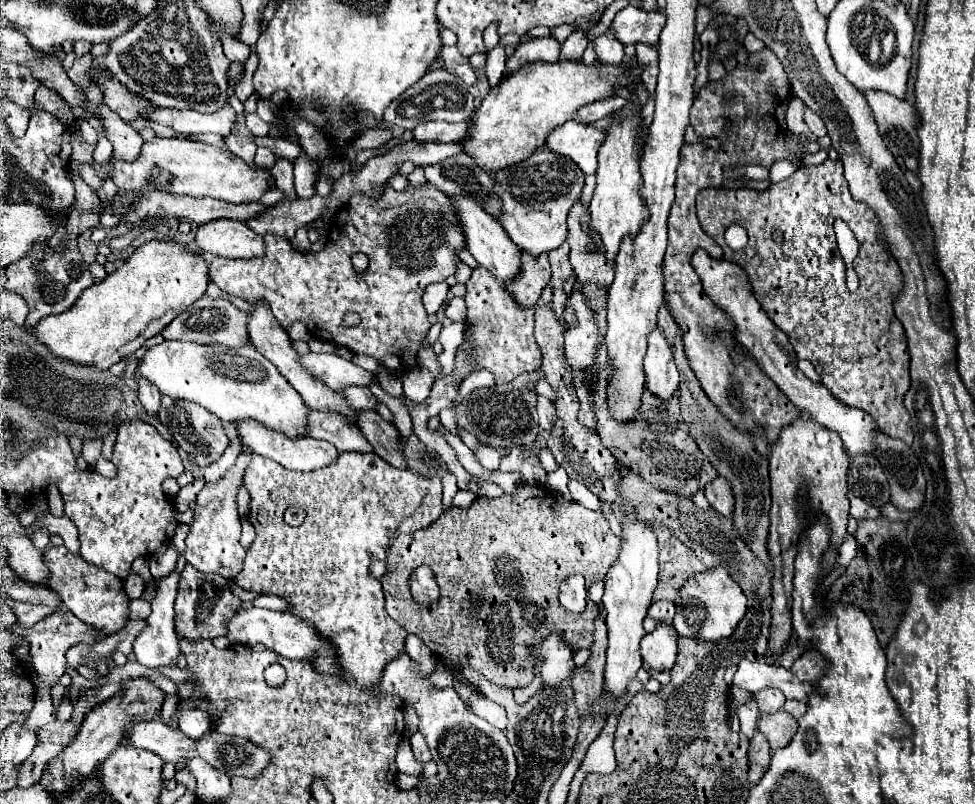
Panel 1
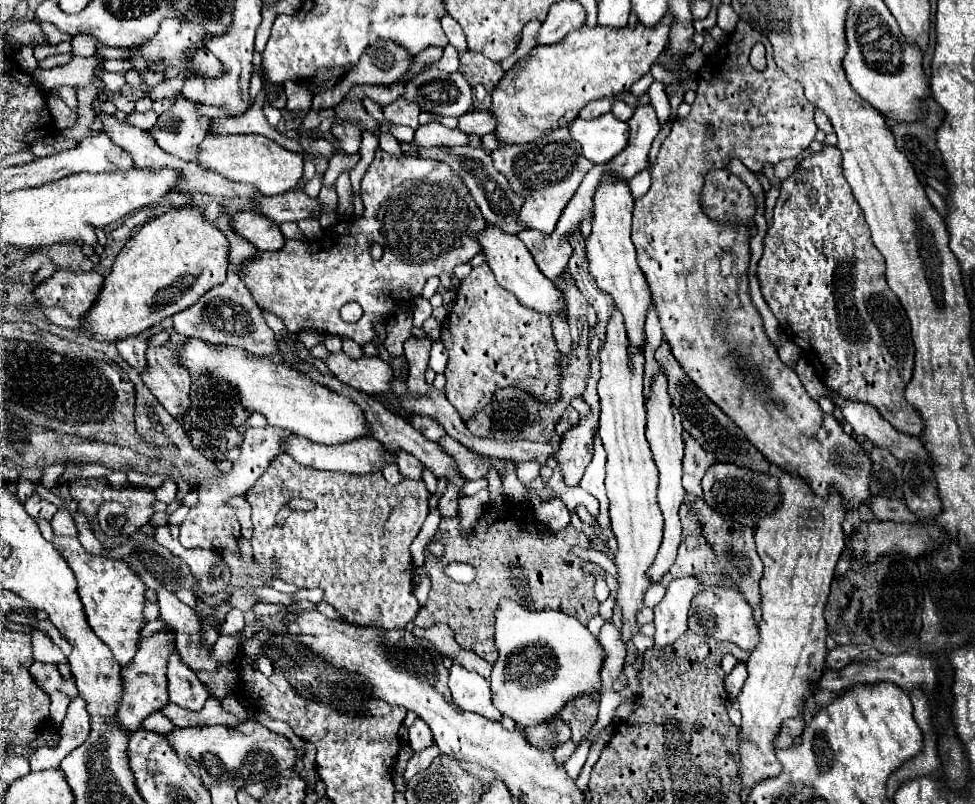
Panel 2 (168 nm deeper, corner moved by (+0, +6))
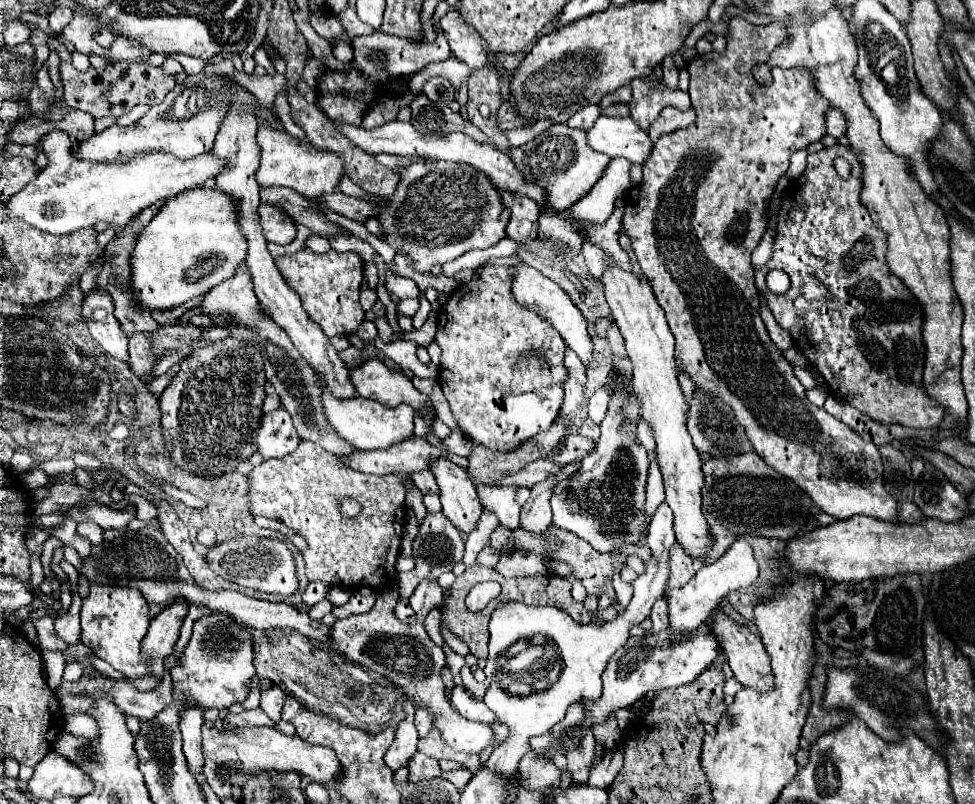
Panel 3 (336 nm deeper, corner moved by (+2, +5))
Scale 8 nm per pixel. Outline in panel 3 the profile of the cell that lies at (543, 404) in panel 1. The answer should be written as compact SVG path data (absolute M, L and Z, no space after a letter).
M585 420L583 426L581 426L581 436L591 438L591 440L597 440L597 438L601 436L601 432L599 432L599 424L595 424L593 420Z

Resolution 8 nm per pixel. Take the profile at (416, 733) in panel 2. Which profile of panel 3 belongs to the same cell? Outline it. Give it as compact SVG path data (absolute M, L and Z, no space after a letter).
M417 708L415 710L415 726L417 726L417 732L421 738L427 736L427 732L433 726L433 716L429 716L429 712L425 708Z

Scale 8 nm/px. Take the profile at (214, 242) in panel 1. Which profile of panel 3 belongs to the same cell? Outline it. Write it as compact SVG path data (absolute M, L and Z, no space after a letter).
M261 204L259 216L261 216L261 226L263 226L263 236L267 242L275 242L275 244L293 242L297 230L295 230L295 222L293 222L293 218L289 218L289 214L281 214L281 210L277 210L277 206Z

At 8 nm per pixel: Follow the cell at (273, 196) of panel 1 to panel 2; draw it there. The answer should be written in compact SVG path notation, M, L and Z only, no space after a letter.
M338 153L334 155L329 161L327 172L323 176L322 185L331 187L335 184L339 175L343 171L351 170L360 160L361 156L359 153L355 155L341 155Z

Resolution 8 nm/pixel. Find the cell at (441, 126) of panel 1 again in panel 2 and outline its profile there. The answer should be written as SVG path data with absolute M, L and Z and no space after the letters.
M469 111L459 117L457 127L467 135L483 137L483 135L491 133L491 129L495 129L495 119L489 111Z

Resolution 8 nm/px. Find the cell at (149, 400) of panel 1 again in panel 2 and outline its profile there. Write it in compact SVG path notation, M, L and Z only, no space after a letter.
M141 333L139 337L123 339L117 343L119 355L141 375L147 371L147 361L145 361L145 351L147 351L147 337Z

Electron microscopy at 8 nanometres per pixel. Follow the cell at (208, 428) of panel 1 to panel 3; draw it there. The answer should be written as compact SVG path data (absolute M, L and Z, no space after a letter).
M145 334L129 336L129 364L135 376L145 376L155 366L155 358L151 354L151 344Z

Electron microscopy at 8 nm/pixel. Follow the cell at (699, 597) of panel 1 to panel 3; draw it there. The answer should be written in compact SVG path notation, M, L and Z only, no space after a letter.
M713 610L711 620L713 620L713 634L719 640L723 652L727 656L727 664L731 666L735 678L743 686L749 686L755 690L773 690L773 672L771 672L771 664L769 664L769 654L767 654L763 642L757 636L753 636L745 626L739 626L737 622L727 618L719 610Z

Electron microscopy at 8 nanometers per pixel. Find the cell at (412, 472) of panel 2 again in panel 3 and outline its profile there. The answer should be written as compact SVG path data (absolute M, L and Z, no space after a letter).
M431 470L415 472L411 478L413 478L413 482L415 482L415 486L419 488L421 494L437 494L439 496L439 486L437 486L435 476L433 476Z

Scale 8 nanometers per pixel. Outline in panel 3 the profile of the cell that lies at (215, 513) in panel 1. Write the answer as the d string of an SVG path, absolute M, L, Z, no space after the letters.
M277 408L261 418L261 426L257 432L257 446L259 454L269 458L283 458L291 454L299 444L299 436L293 428L291 416L285 408Z

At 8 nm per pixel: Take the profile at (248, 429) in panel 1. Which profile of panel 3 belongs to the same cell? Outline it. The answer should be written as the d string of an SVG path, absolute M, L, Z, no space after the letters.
M411 438L401 444L395 444L387 450L357 450L349 458L341 458L341 462L357 472L387 476L387 474L413 474L417 470L429 468L431 460L447 458L441 448L435 448L425 438Z

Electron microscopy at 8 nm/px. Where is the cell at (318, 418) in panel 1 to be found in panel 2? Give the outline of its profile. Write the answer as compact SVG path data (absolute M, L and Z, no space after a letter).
M387 461L385 465L383 465L383 477L391 483L391 485L395 485L395 483L399 483L401 479L403 479L403 475L399 473L399 469L397 469L397 465L393 463L393 461Z

